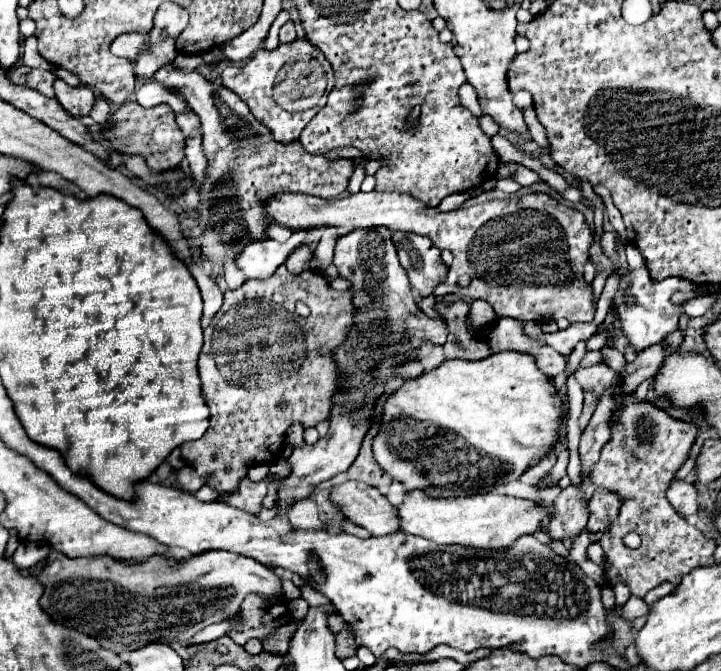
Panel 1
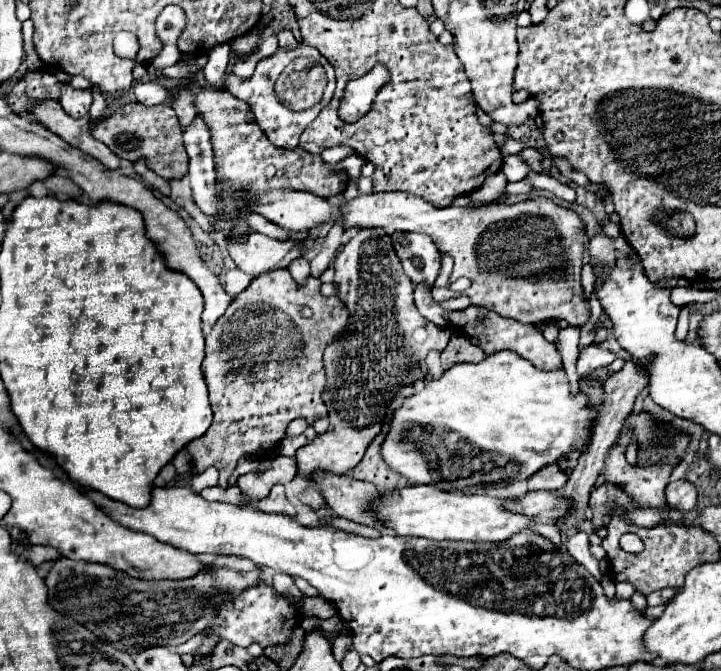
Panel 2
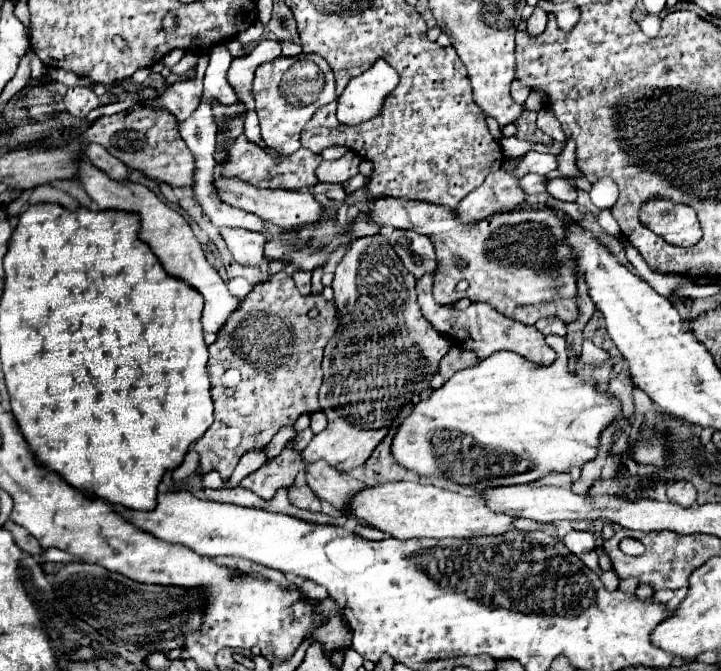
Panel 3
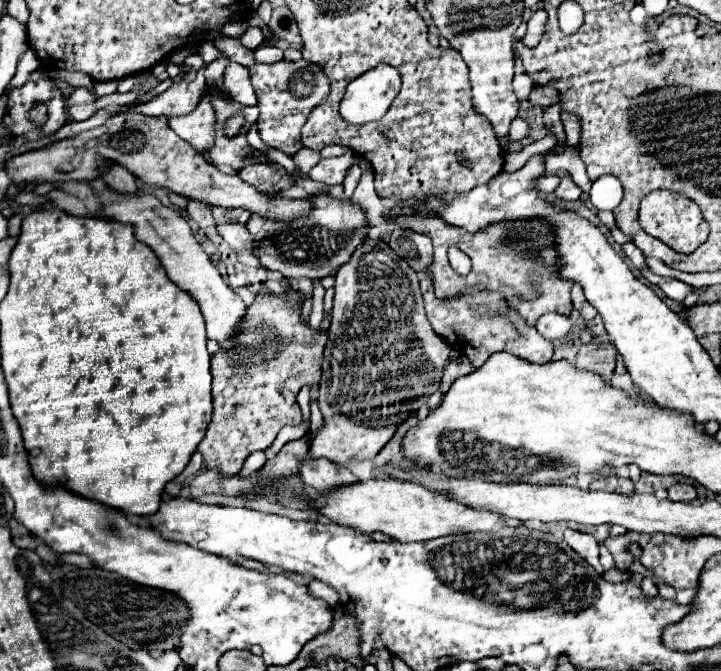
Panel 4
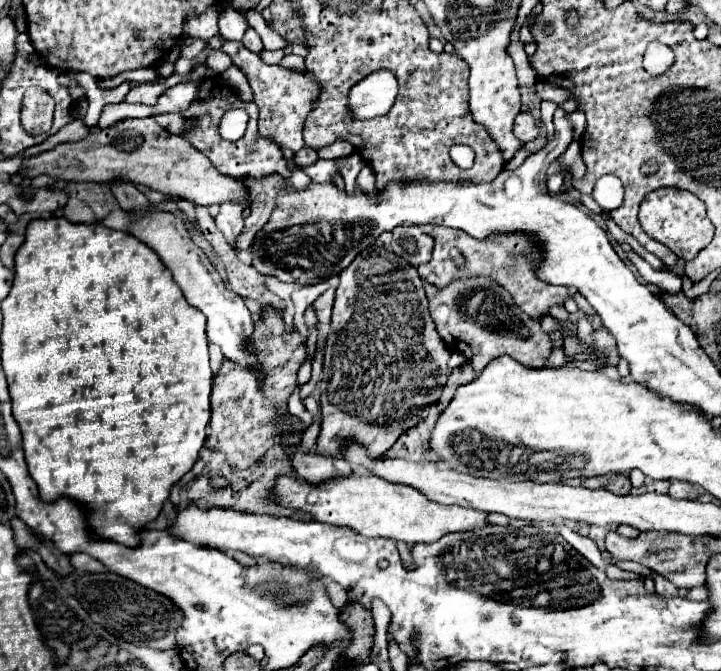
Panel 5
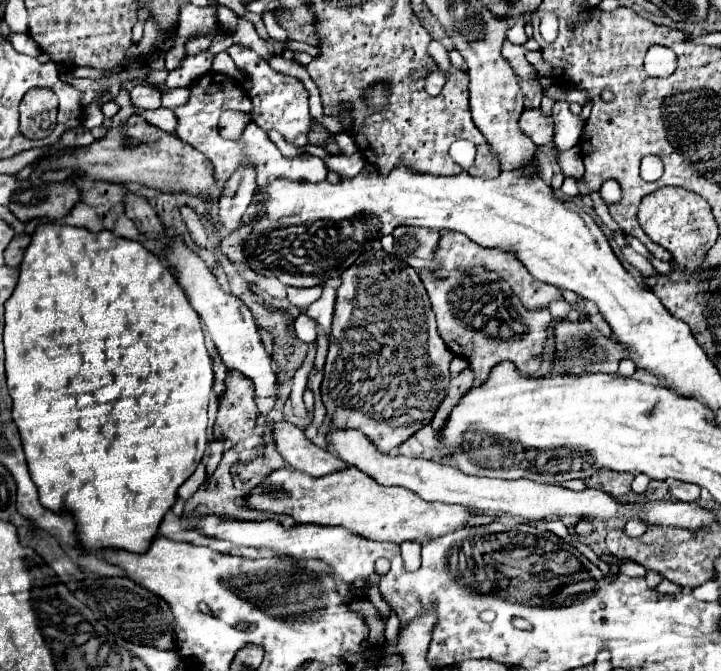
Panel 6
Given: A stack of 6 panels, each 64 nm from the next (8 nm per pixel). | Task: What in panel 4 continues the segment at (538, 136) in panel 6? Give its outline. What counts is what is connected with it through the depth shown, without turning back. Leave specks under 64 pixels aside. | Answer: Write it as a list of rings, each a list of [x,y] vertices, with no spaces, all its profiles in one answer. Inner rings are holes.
[[[516,118],[516,124],[510,126],[510,138],[512,140],[522,140],[528,134],[528,124],[520,118]]]

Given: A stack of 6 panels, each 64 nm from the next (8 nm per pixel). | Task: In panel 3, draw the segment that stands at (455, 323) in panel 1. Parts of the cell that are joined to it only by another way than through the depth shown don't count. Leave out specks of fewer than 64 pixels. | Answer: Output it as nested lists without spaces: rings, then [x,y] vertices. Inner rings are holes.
[[[452,344],[448,354],[440,360],[440,374],[444,376],[444,380],[448,380],[456,370],[468,368],[468,366],[476,366],[480,360],[472,350],[466,350],[460,344]]]

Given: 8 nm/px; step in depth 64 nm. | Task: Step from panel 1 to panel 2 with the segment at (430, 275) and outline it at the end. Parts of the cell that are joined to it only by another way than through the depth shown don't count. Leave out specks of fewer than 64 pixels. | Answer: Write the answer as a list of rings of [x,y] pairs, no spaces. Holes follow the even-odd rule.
[[[394,232],[392,242],[412,284],[426,284],[432,288],[440,272],[440,250],[434,246],[434,242],[426,234],[414,232]]]

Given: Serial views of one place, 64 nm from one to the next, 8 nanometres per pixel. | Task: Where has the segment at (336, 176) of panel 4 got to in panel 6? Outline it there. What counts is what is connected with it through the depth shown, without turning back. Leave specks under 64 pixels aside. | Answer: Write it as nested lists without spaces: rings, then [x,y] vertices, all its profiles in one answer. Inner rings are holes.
[[[208,72],[204,74],[196,84],[204,86],[204,90],[192,90],[192,98],[188,102],[188,106],[182,106],[180,110],[176,110],[174,114],[178,116],[178,128],[176,128],[176,136],[194,146],[196,150],[200,150],[212,164],[214,164],[214,176],[218,180],[228,180],[242,164],[250,162],[256,170],[256,181],[259,188],[265,187],[270,180],[274,178],[290,178],[290,180],[308,180],[308,182],[322,182],[328,174],[328,168],[324,164],[322,158],[316,156],[308,156],[308,158],[294,158],[288,160],[280,154],[280,150],[276,148],[276,144],[268,138],[268,134],[264,130],[260,130],[254,122],[250,122],[242,134],[240,140],[232,142],[232,140],[224,140],[218,134],[218,118],[224,110],[242,110],[246,114],[252,112],[252,102],[248,98],[248,92],[242,90],[242,86],[224,76],[224,74],[214,74]]]

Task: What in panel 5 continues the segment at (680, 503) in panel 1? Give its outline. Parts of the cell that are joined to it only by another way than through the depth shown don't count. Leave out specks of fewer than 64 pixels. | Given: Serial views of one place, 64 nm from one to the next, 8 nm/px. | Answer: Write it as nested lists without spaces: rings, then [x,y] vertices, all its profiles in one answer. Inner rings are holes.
[[[672,482],[668,496],[676,500],[696,500],[698,498],[698,486],[688,484],[688,482]]]

